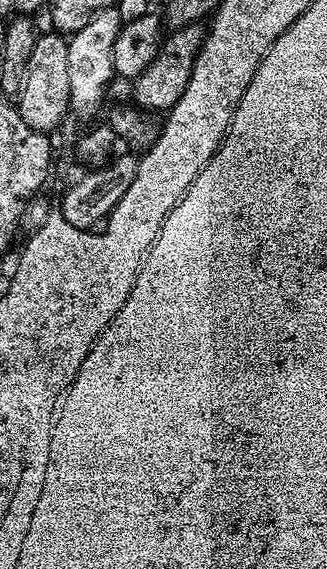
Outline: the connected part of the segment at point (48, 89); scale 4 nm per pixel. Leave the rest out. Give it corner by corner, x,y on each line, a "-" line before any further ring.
49,32
34,39
34,46
25,60
25,74
21,91
17,96
17,107
22,120
31,129
49,134
61,122
70,109
71,90
68,70
68,41
56,32

